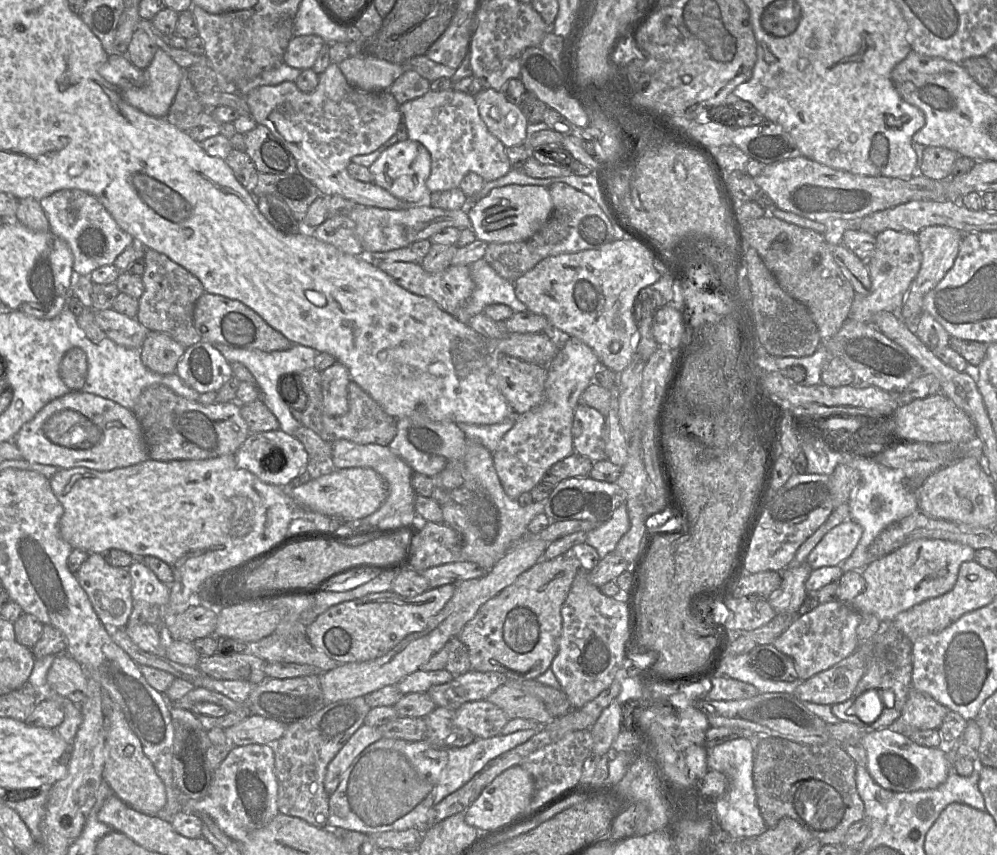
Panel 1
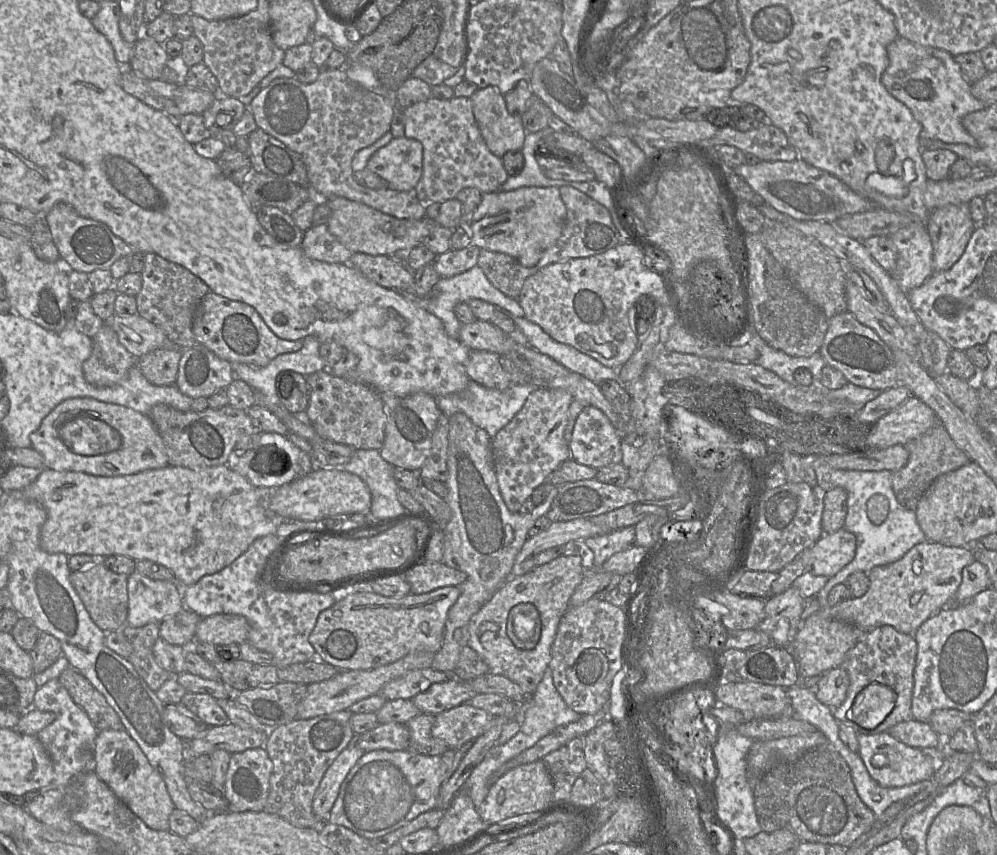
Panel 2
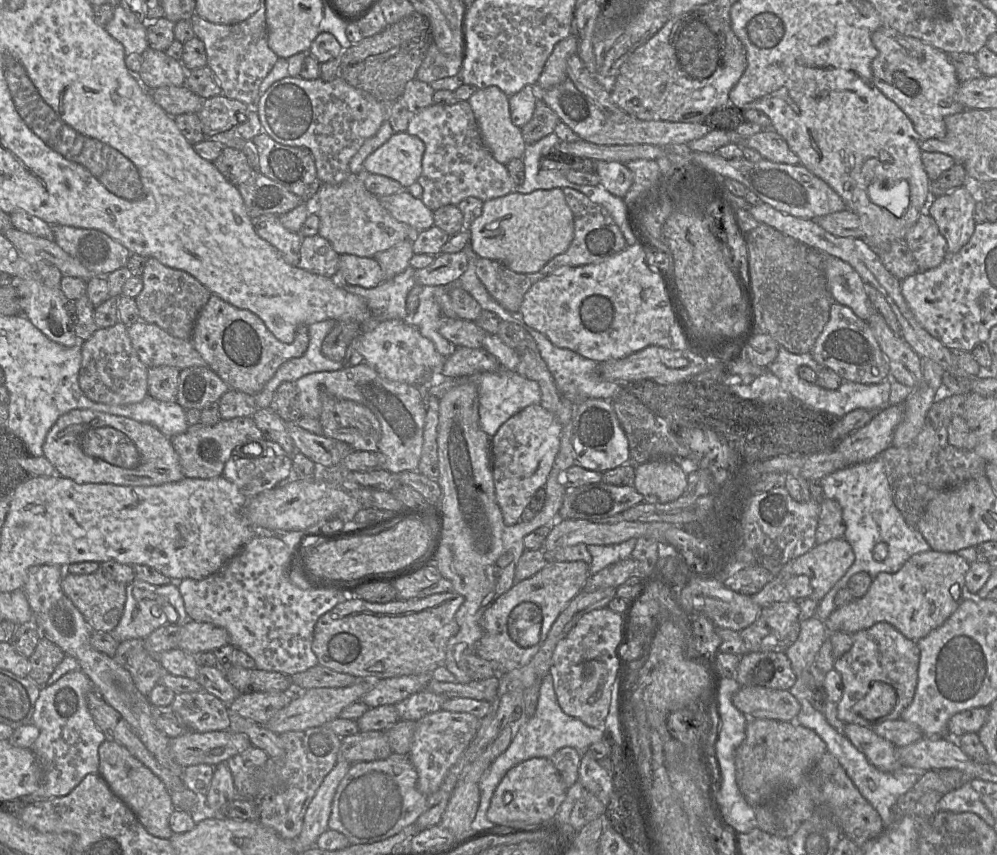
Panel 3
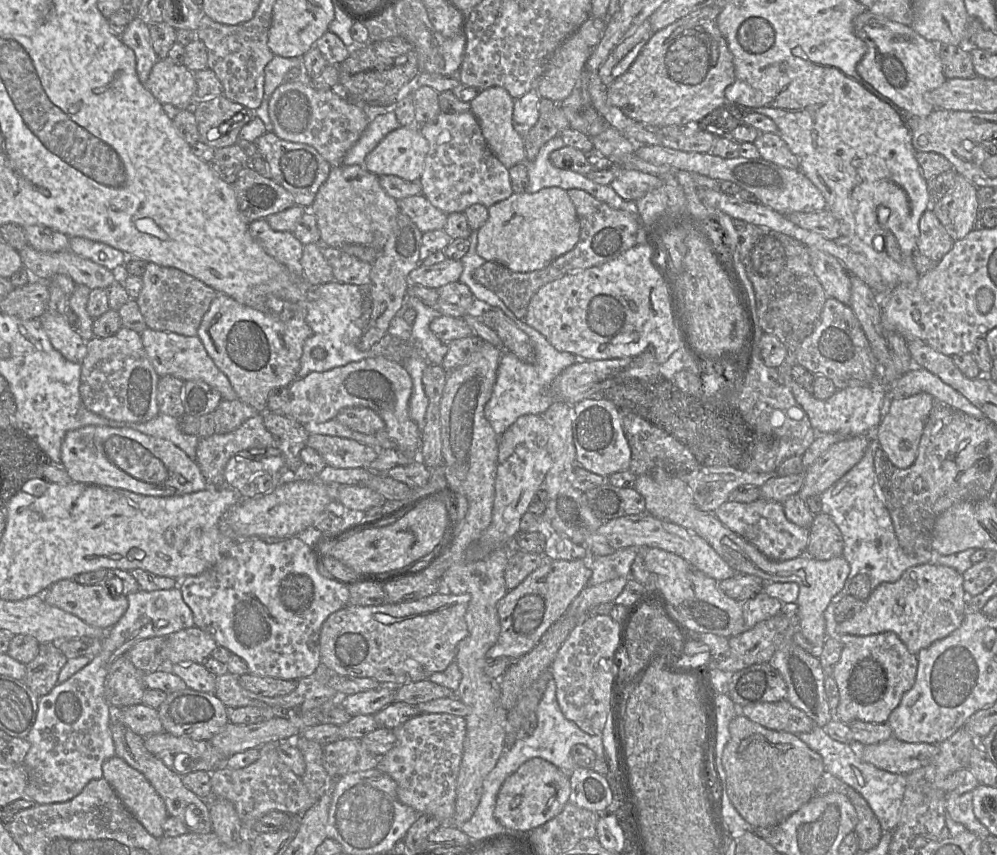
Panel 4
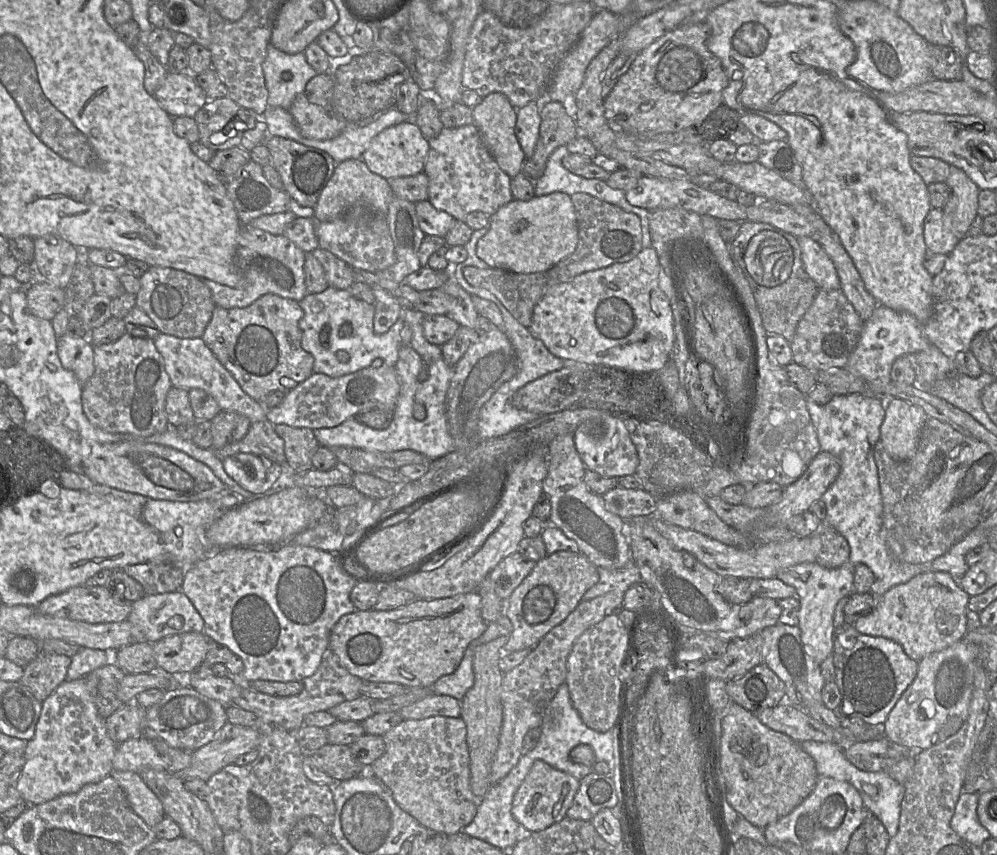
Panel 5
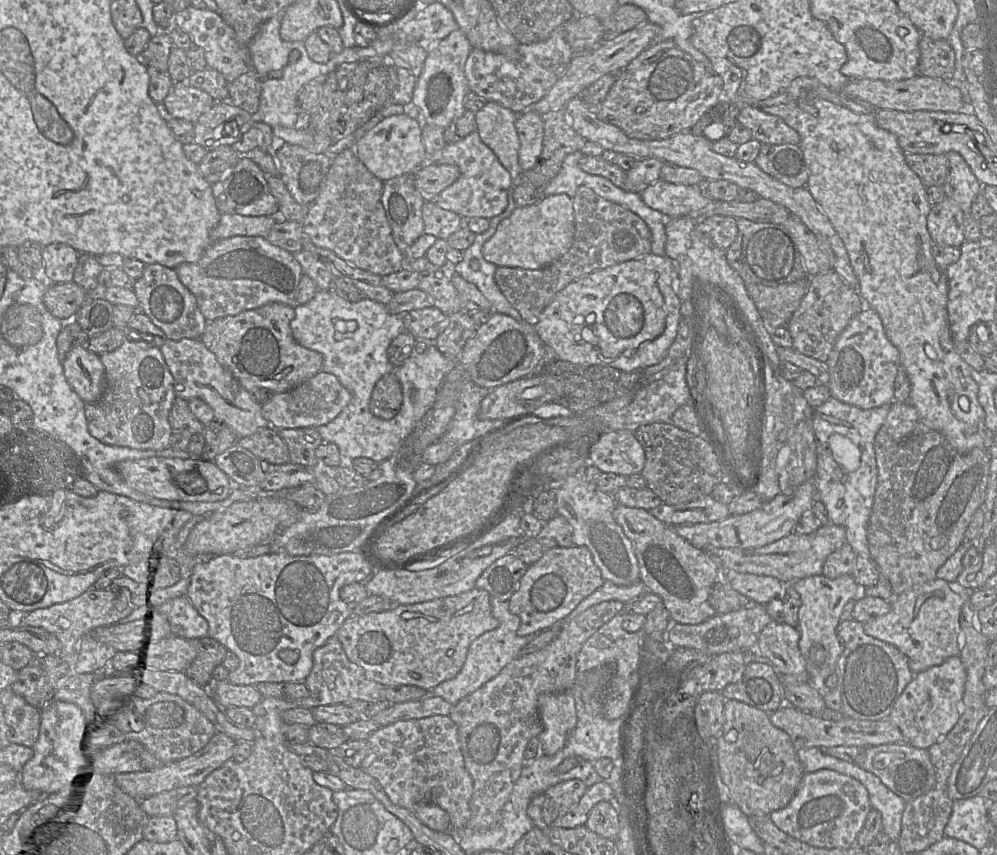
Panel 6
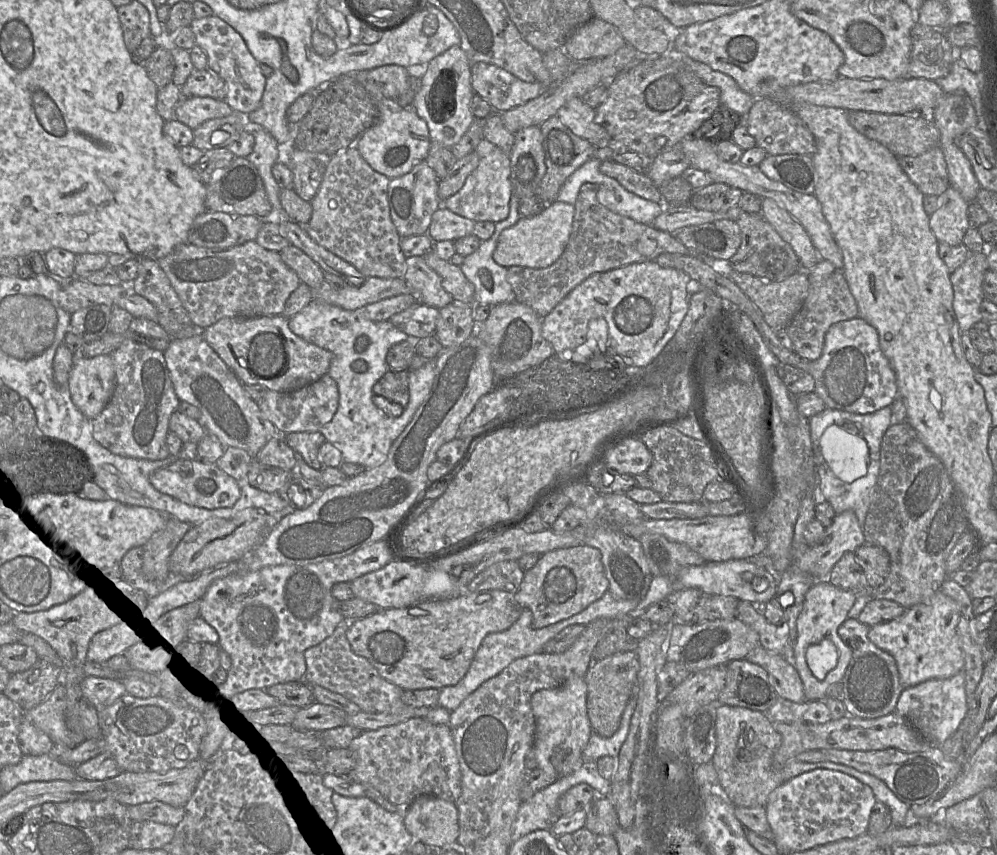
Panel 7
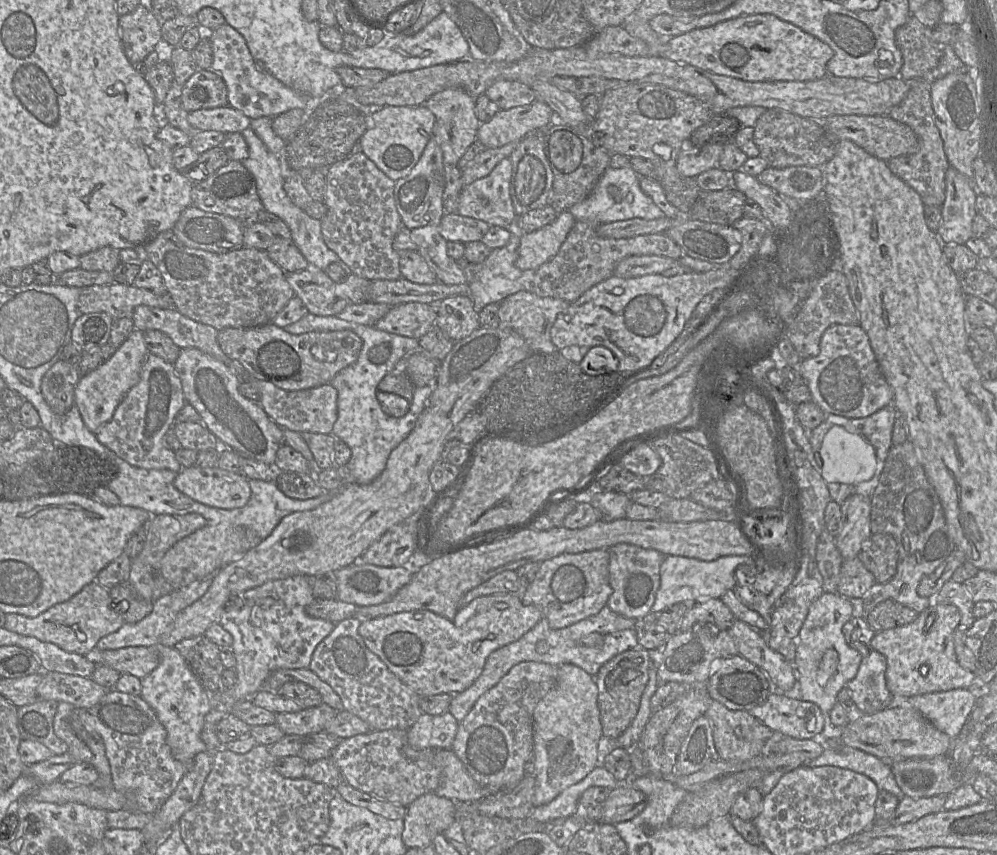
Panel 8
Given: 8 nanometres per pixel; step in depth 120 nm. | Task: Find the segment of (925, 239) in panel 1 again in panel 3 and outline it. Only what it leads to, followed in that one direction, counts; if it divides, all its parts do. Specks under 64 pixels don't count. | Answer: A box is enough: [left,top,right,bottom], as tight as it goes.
[926,182,978,254]

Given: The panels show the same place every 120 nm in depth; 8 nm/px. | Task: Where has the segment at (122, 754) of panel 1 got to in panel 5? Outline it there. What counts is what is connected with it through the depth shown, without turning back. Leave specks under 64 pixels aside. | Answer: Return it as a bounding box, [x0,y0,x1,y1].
[110,770,165,828]

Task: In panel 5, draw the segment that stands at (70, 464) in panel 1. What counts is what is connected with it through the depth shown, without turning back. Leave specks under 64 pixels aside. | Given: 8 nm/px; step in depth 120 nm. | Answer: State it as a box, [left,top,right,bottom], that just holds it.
[83,441,230,501]

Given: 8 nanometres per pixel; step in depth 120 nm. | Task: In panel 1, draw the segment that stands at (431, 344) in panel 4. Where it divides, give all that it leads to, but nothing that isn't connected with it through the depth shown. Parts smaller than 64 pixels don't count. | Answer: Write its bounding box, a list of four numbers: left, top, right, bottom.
[454,258,527,324]

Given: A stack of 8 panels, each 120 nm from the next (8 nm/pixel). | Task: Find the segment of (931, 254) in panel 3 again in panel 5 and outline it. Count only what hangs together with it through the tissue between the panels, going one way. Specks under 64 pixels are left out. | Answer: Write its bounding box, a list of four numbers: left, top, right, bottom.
[924,208,962,254]

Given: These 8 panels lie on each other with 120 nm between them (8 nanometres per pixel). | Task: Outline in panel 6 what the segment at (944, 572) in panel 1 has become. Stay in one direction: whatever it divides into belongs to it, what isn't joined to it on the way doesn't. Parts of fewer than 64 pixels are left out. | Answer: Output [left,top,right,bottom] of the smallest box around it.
[862,578,966,674]

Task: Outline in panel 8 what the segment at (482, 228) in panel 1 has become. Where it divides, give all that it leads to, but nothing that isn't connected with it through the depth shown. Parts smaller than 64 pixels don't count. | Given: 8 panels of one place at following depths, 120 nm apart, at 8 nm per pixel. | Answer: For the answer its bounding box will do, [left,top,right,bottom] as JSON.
[516,211,576,271]

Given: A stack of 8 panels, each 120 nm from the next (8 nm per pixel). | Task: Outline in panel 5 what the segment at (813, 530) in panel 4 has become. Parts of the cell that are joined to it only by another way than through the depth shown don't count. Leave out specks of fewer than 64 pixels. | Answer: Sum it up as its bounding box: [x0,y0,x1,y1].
[815,523,850,569]

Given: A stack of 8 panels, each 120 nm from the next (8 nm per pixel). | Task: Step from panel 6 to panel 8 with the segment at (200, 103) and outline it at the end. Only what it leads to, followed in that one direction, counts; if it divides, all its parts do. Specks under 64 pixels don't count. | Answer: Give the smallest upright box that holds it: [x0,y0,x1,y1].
[188,107,251,132]

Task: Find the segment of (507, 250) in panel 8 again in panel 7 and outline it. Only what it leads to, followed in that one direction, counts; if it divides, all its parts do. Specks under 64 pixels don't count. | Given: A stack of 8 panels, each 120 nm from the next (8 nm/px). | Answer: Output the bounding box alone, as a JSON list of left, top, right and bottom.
[460,191,521,306]

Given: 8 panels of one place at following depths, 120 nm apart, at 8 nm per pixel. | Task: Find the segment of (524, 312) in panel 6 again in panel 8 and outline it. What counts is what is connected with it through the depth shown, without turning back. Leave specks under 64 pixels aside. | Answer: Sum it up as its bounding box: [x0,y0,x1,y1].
[520,221,719,303]

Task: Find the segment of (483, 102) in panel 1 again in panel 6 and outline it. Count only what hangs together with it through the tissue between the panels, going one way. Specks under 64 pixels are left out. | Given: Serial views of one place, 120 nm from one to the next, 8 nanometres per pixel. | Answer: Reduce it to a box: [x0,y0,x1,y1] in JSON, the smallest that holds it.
[475,102,521,183]

